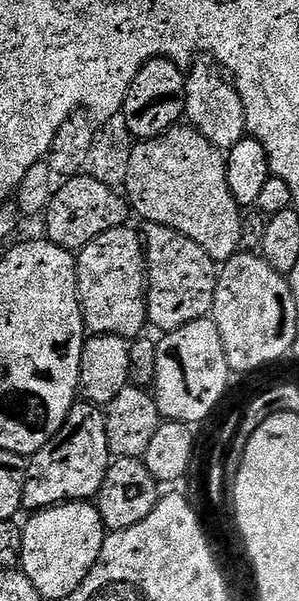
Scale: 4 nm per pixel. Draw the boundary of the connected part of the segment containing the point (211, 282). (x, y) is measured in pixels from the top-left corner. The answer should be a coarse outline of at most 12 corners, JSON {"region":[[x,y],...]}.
{"region":[[144,223],[146,319],[177,331],[212,310],[213,260]]}

